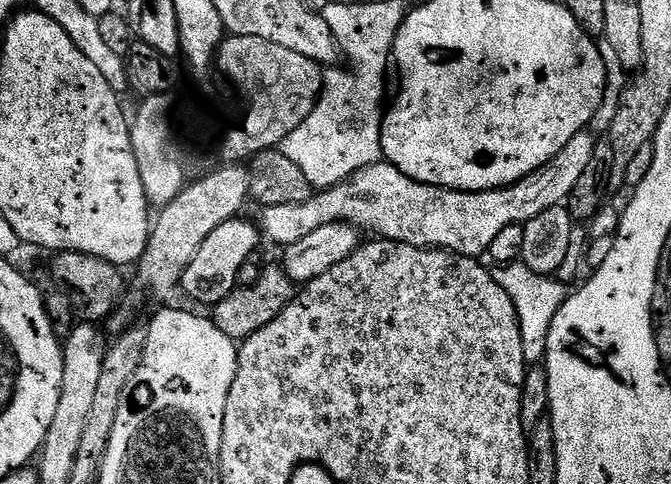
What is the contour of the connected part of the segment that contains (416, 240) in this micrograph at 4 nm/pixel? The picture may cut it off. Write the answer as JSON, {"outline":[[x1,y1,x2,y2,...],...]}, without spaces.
{"outline":[[585,130,574,134,574,138,570,138,570,142,562,146,562,150,558,150,553,160,546,162,541,168,519,180,517,184,508,184,504,188,485,192,459,192,453,188,430,186,414,182,414,178,406,178,406,174,402,174,402,170,398,170,393,164,387,162,372,164,360,172,355,172,349,180,343,180,332,188,317,191,306,202,294,202,294,206,264,208,260,220,258,219,258,227,267,243,269,240,272,244,280,244,279,246,299,242,301,238,306,238,306,234,318,230,318,226,350,224,357,230,372,232,368,234,375,234,386,240,419,248,443,248,446,252,456,252,460,256,480,258,487,253,490,242,494,242,495,236,501,230,506,230,506,226,525,225,528,221,538,218,538,214,551,208,559,208,567,201,568,195,578,183,578,178,582,178,590,158,594,158,597,137,591,136,590,133,591,131]]}

